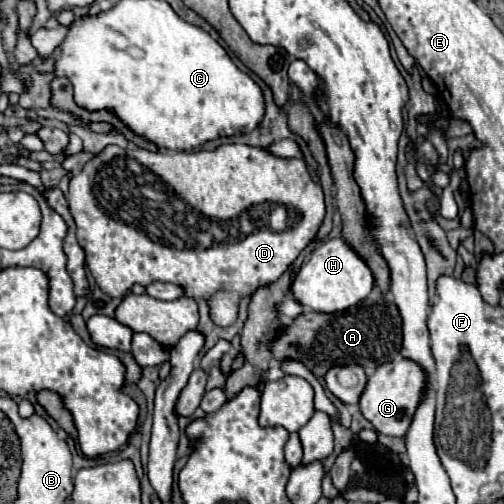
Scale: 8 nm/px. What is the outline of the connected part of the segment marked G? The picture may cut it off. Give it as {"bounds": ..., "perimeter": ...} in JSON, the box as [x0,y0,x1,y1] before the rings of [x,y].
{"bounds":[360,355,428,437],"perimeter":[[[397,355],[390,363],[382,364],[382,367],[376,369],[374,375],[368,377],[366,391],[362,393],[362,399],[360,399],[360,411],[374,425],[378,433],[384,433],[390,437],[404,437],[412,425],[418,405],[424,399],[426,381],[428,381],[428,375],[422,365]]]}

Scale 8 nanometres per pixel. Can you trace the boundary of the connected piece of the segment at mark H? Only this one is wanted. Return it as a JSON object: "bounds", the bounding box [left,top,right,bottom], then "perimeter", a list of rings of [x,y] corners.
{"bounds":[292,237,374,313],"perimeter":[[[334,237],[322,241],[312,251],[310,259],[302,265],[292,283],[292,297],[300,301],[304,307],[310,307],[314,311],[336,313],[368,297],[372,289],[374,289],[374,275],[368,263],[342,237]]]}

